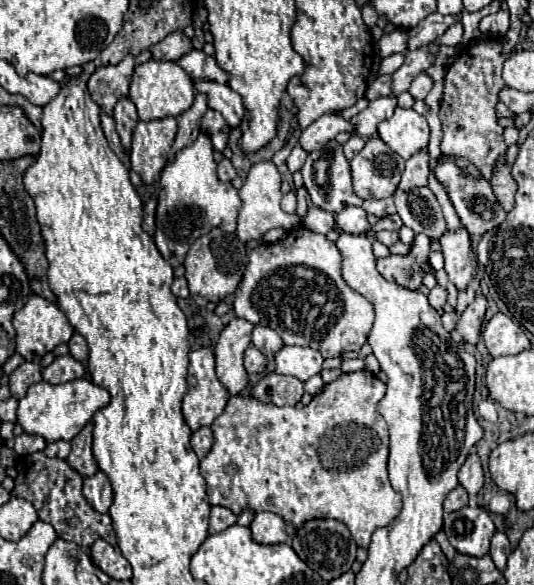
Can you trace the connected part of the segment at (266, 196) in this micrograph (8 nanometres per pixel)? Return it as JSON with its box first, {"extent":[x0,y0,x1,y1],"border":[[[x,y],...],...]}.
{"extent":[235,162,301,242],"border":[[[257,162],[257,164],[251,166],[247,180],[239,190],[243,206],[241,206],[241,212],[239,212],[239,218],[237,218],[237,232],[235,234],[239,236],[241,242],[257,240],[271,228],[291,230],[293,226],[301,224],[299,216],[291,216],[291,214],[281,210],[281,190],[279,190],[279,186],[281,186],[281,176],[279,176],[273,162]]]}

